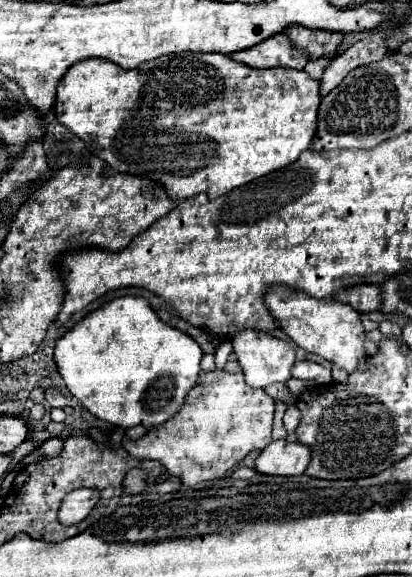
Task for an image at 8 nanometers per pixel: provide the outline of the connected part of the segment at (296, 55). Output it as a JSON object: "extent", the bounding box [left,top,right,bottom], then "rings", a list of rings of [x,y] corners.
{"extent":[231,33,309,69],"rings":[[[283,33],[273,35],[251,49],[239,51],[231,55],[235,61],[241,61],[249,67],[267,69],[267,67],[289,67],[289,69],[303,69],[309,61],[309,55],[293,45],[289,37]]]}

